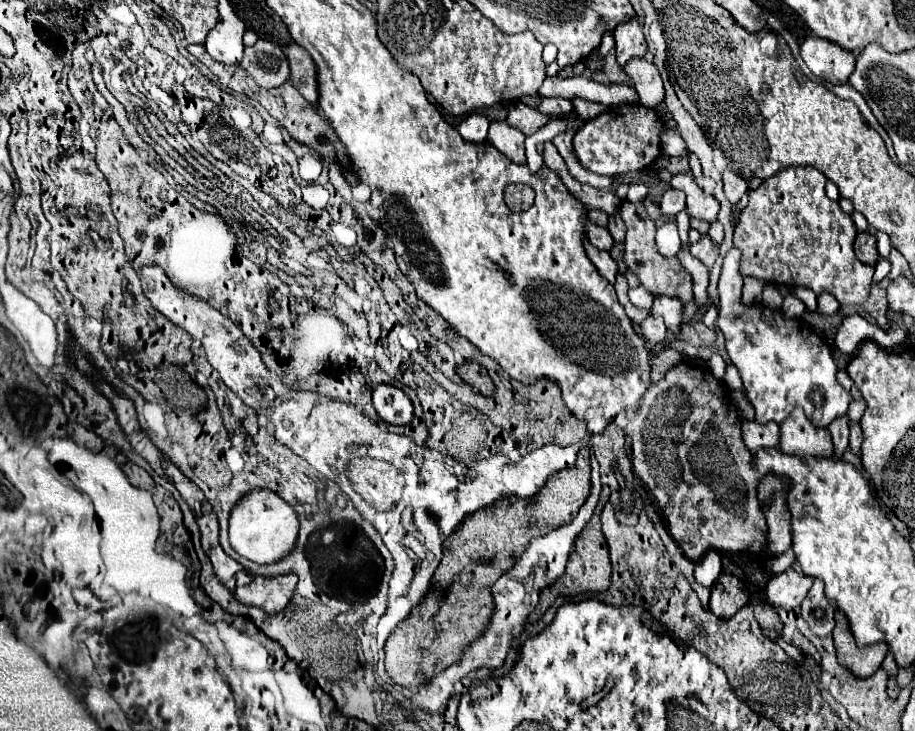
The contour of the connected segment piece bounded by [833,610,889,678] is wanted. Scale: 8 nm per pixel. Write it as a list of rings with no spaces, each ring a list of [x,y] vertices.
[[[837,610],[835,618],[837,618],[837,626],[833,630],[833,640],[835,640],[839,662],[849,670],[853,670],[853,674],[857,674],[859,678],[867,678],[869,674],[875,674],[889,650],[887,644],[879,642],[861,648],[855,644],[847,616],[841,610]]]

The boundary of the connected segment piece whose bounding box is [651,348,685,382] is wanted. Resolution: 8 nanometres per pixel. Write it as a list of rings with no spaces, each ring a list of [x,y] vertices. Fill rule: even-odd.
[[[665,348],[659,356],[653,358],[653,370],[651,370],[651,378],[653,382],[659,382],[673,366],[677,366],[681,360],[685,358],[683,352],[677,352],[673,348]]]

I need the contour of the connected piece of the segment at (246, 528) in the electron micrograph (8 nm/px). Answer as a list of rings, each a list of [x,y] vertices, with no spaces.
[[[249,490],[233,506],[229,516],[229,544],[235,548],[235,552],[257,564],[277,562],[287,552],[291,552],[295,546],[297,530],[299,520],[295,510],[271,490]]]

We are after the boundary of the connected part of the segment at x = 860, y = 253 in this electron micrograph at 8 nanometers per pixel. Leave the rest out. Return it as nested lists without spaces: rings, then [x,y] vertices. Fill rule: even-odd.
[[[861,232],[857,234],[857,240],[855,240],[855,254],[861,262],[869,264],[869,266],[875,266],[877,260],[879,260],[879,252],[877,252],[877,240],[873,234],[869,232]]]

